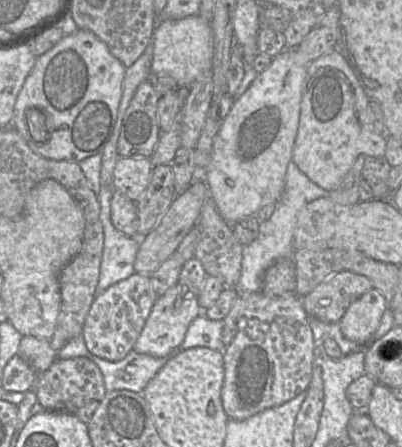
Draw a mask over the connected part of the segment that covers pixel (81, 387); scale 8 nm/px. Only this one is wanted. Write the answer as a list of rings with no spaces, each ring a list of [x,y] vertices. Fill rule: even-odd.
[[[88,358],[55,359],[37,381],[37,402],[46,412],[69,413],[88,424],[107,390],[98,366]]]

